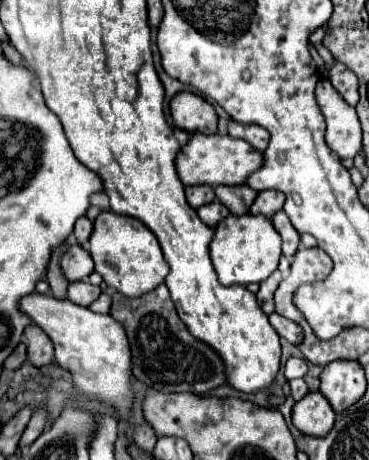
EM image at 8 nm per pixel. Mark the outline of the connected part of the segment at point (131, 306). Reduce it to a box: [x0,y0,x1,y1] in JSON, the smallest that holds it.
[110,283,226,395]

